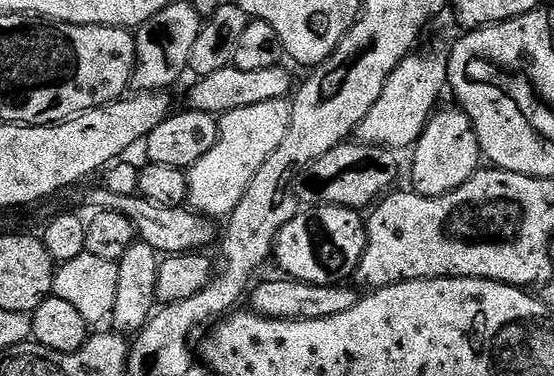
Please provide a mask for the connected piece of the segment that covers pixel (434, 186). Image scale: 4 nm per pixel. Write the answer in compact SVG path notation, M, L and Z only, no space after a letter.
M438 109L424 132L417 137L412 147L413 186L412 189L424 198L438 198L452 190L458 190L478 169L477 158L481 154L481 145L477 142L477 133L460 109Z

